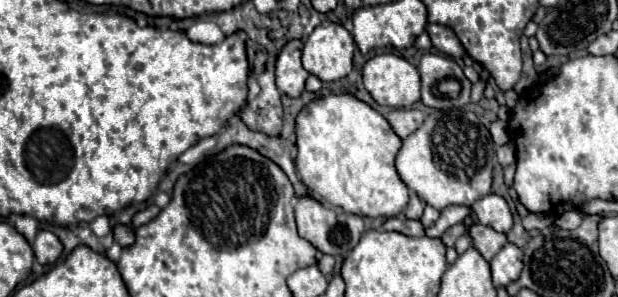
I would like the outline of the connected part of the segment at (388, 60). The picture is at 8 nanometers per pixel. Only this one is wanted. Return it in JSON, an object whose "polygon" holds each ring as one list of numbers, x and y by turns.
{"polygon":[[379,54,363,66,363,84,381,106,409,108,419,100,419,72,405,58]]}

